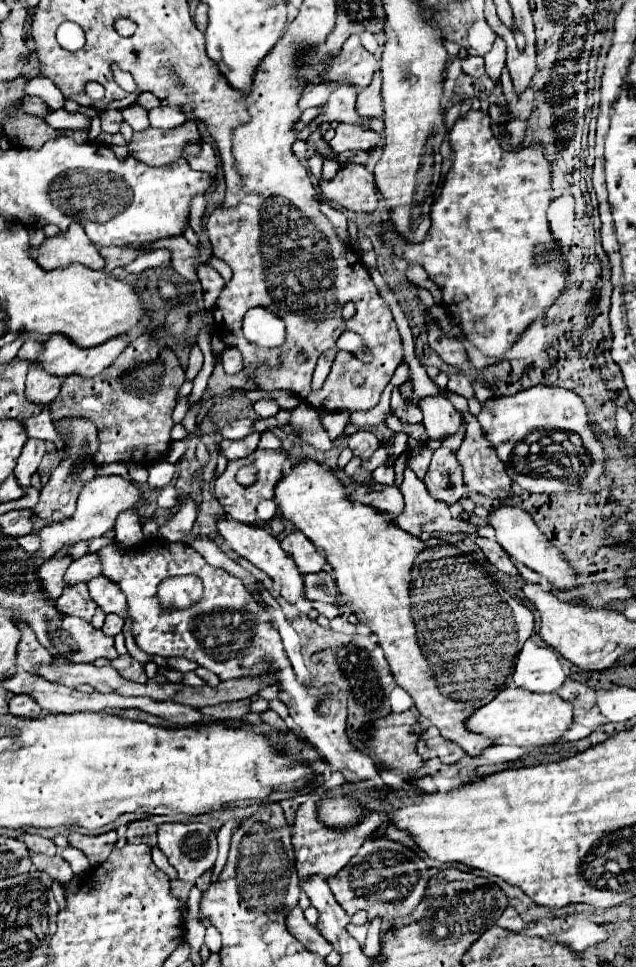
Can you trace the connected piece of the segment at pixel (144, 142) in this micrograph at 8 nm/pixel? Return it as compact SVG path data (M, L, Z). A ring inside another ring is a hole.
M187 121L181 127L175 129L145 129L141 133L133 133L133 139L129 141L129 153L131 157L145 161L147 165L165 165L181 157L185 143L197 143L199 131L193 121Z

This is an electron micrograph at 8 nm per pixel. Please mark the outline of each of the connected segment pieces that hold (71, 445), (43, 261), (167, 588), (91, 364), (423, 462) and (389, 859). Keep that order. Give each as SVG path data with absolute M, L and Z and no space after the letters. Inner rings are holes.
M61 421L61 425L55 425L55 427L61 433L61 437L67 441L69 457L63 459L59 463L59 467L51 473L49 483L41 489L39 503L33 507L33 515L43 517L43 519L49 519L53 511L63 511L69 517L75 509L79 489L83 489L85 483L95 477L95 465L93 465L93 461L89 461L89 457L93 457L93 451L97 451L97 429L93 429L93 423L89 423L89 421Z
M79 223L69 225L67 231L61 231L53 237L45 237L41 247L31 249L29 255L45 271L59 269L71 263L81 263L89 269L103 269L103 257L99 255L99 247L89 241Z
M193 575L169 577L159 585L159 599L165 609L187 609L201 597L201 579Z
M51 335L43 343L43 349L37 355L35 363L55 377L95 377L115 361L115 357L125 349L125 345L129 345L129 337L117 337L97 349L77 349L73 343L65 341L65 337Z
M423 447L413 459L407 461L407 465L413 469L413 473L415 473L419 479L425 477L427 467L429 467L429 463L431 463L431 455L433 455L433 451L431 451L429 447Z
M379 837L367 839L361 847L361 853L357 853L353 861L349 861L349 865L327 883L347 915L355 915L359 909L363 909L367 911L369 919L379 915L381 919L391 923L399 917L411 915L417 903L421 903L421 899L425 897L427 881L429 867L419 855L395 841Z

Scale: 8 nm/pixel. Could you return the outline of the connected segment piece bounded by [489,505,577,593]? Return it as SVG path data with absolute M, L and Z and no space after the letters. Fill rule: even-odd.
M501 505L497 509L493 509L489 513L489 525L495 529L497 533L497 543L505 549L505 553L515 559L521 561L523 565L527 565L529 569L545 575L553 587L557 587L559 591L567 591L567 593L577 593L575 583L575 573L571 569L571 565L567 563L567 559L557 551L557 547L553 547L549 543L549 539L539 531L539 527L535 525L533 517L529 511L519 509L519 507L511 507L511 505Z

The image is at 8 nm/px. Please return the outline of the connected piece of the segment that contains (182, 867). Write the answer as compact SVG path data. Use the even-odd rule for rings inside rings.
M167 823L159 827L157 837L159 837L159 849L165 853L171 867L175 867L177 877L181 881L195 881L197 877L201 877L203 873L215 867L217 837L209 825L205 823Z

